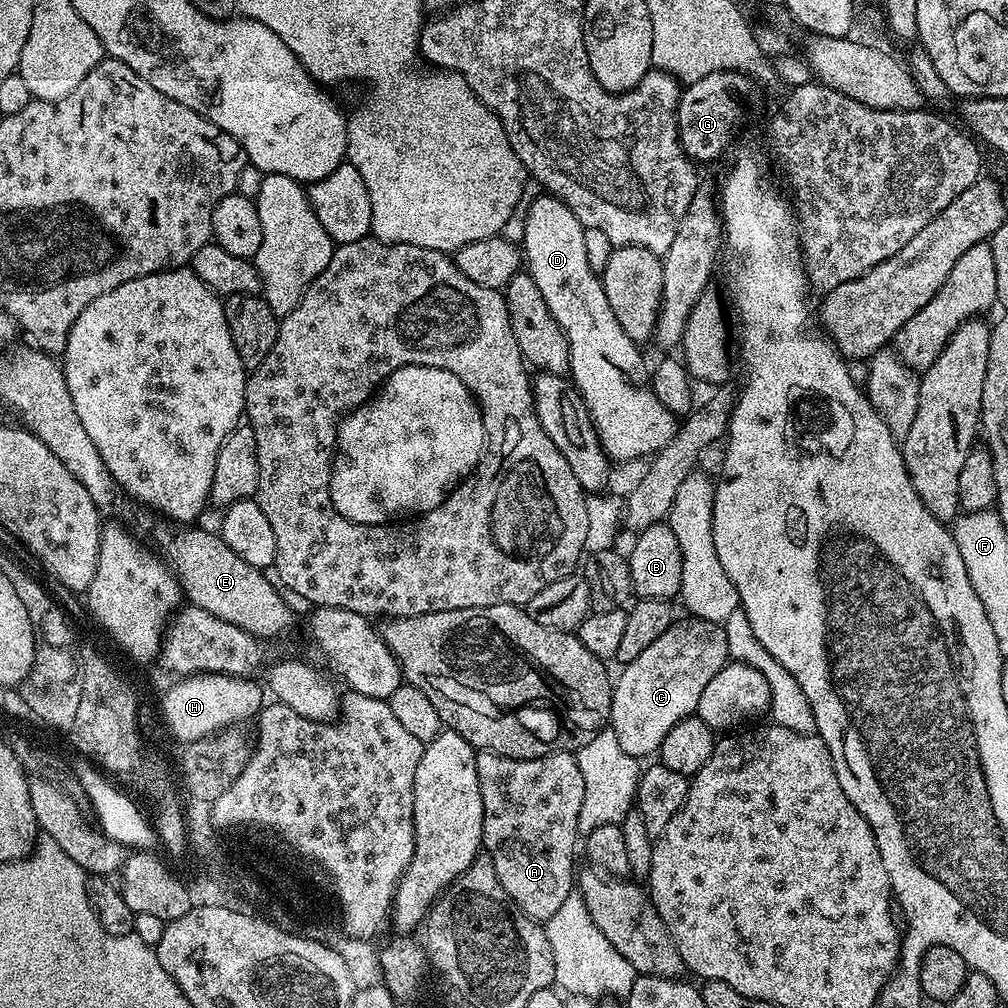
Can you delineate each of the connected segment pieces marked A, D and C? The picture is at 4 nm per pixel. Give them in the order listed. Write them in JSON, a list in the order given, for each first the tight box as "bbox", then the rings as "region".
[{"bbox":[476,750,586,922],"region":[[[480,750],[476,754],[476,773],[484,811],[483,851],[494,862],[498,882],[502,882],[516,907],[531,920],[546,922],[574,892],[572,851],[578,848],[578,814],[582,810],[582,798],[586,798],[586,782],[582,782],[576,757],[570,752],[551,752],[538,758],[515,760]]]},{"bbox":[522,195,678,461],"region":[[[537,195],[530,206],[529,217],[526,218],[522,241],[526,271],[534,278],[538,290],[542,290],[542,298],[546,306],[550,306],[558,326],[564,328],[568,339],[571,379],[580,390],[580,396],[592,416],[592,425],[596,428],[609,461],[640,460],[643,456],[648,458],[653,455],[654,448],[644,443],[649,440],[656,444],[657,449],[665,448],[676,437],[678,417],[675,412],[666,410],[652,393],[650,376],[646,368],[644,372],[644,360],[640,357],[641,349],[630,338],[626,338],[626,330],[618,326],[614,310],[610,310],[610,302],[606,302],[601,277],[592,272],[590,263],[586,260],[584,230],[580,219],[557,196]]]},{"bbox":[610,619,729,758],"region":[[[677,619],[634,662],[619,669],[612,689],[610,731],[618,738],[618,746],[626,754],[645,758],[659,753],[660,743],[678,722],[695,713],[702,690],[710,686],[710,678],[729,663],[726,634],[720,624],[708,620]]]}]

